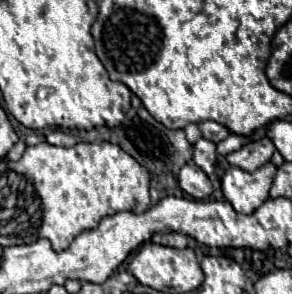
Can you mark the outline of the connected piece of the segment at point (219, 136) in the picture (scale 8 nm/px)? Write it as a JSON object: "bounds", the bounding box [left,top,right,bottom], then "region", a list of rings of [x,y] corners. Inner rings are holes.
{"bounds":[200,121,230,143],"region":[[[202,121],[200,129],[202,129],[202,135],[206,139],[214,141],[214,143],[218,143],[218,141],[222,141],[222,139],[226,139],[230,135],[230,129],[220,125],[220,123],[216,123],[216,121]]]}

